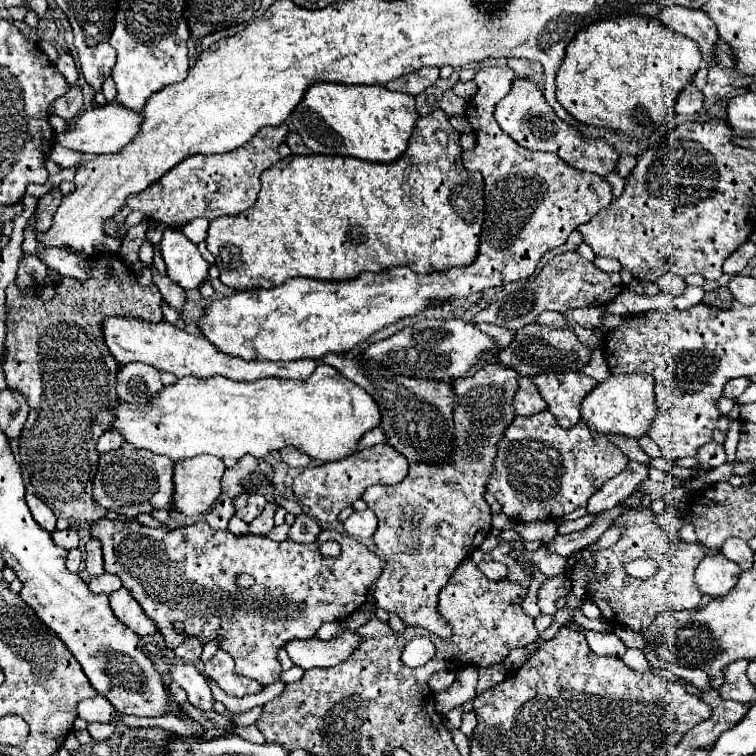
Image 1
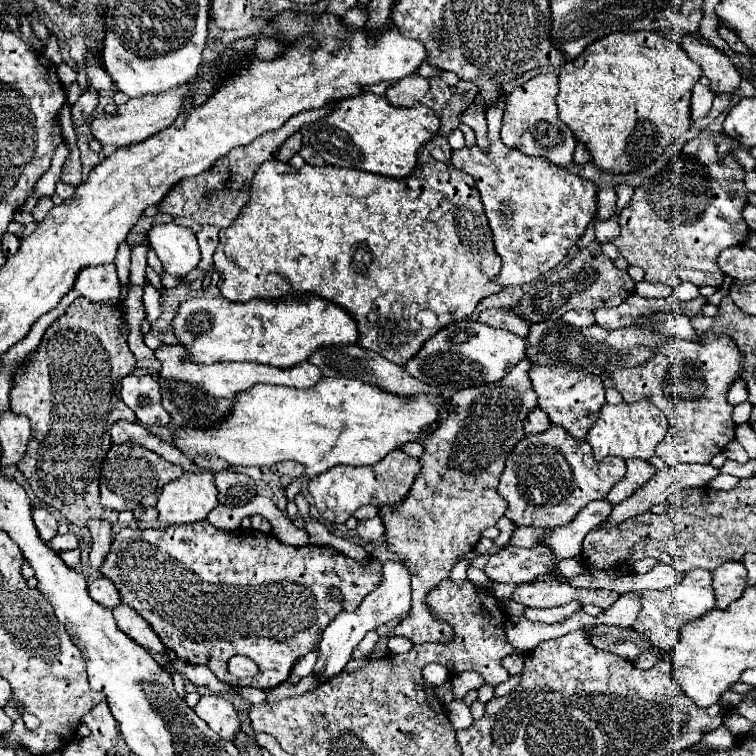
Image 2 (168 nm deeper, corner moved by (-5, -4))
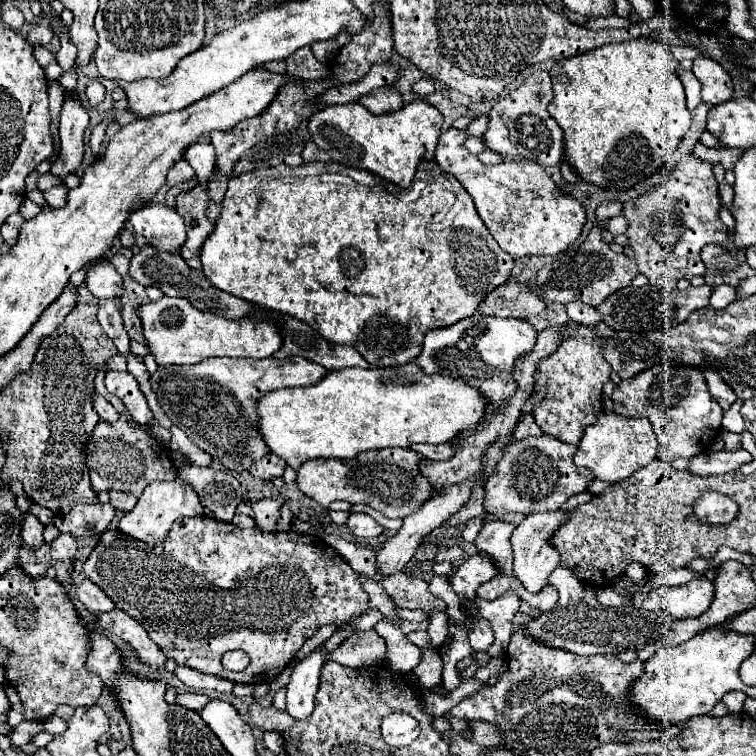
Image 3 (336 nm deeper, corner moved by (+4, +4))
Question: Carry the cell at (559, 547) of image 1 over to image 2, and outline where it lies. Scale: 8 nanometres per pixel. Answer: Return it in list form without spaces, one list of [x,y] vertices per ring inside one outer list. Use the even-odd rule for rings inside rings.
[[[677,464],[671,470],[659,470],[645,486],[641,486],[631,498],[617,504],[609,516],[611,524],[619,524],[631,516],[647,512],[651,504],[665,502],[671,494],[683,488],[707,486],[719,474],[711,464]]]

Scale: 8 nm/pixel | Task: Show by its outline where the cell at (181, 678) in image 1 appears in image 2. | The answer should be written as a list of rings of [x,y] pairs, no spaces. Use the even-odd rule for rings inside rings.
[[[205,694],[199,700],[199,704],[195,706],[195,712],[223,740],[229,740],[235,744],[235,738],[241,730],[241,720],[239,720],[239,712],[235,710],[235,706],[229,700],[221,698],[217,694]]]

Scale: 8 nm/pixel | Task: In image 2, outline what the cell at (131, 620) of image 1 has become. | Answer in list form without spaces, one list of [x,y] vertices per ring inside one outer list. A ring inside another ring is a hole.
[[[119,604],[113,610],[113,616],[117,620],[117,626],[121,632],[125,632],[129,638],[133,638],[139,646],[143,646],[149,652],[155,654],[167,654],[167,648],[159,640],[159,636],[151,630],[151,626],[137,614],[133,608],[127,608],[125,604]]]

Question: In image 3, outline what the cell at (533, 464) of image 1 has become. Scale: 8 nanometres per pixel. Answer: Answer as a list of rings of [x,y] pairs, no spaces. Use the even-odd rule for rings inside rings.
[[[548,434],[528,436],[522,440],[510,440],[502,448],[502,458],[486,482],[484,508],[488,514],[534,514],[558,510],[570,496],[586,492],[594,474],[588,468],[578,468],[574,464],[576,446],[566,444]]]

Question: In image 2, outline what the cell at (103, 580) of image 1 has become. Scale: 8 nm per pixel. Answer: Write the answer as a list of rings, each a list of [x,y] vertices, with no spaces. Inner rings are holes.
[[[97,578],[93,584],[89,584],[89,596],[97,604],[101,604],[101,606],[105,606],[109,610],[113,610],[115,606],[121,604],[115,584],[111,584],[111,580],[107,580],[107,578]]]

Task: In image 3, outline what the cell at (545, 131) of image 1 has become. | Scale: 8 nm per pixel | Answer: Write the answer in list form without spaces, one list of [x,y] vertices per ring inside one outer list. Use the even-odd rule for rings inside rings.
[[[546,70],[532,72],[524,84],[498,100],[490,110],[490,122],[484,132],[486,146],[502,156],[524,158],[542,166],[556,166],[564,158],[565,146],[558,122],[548,114],[546,106],[552,100],[552,82]]]

